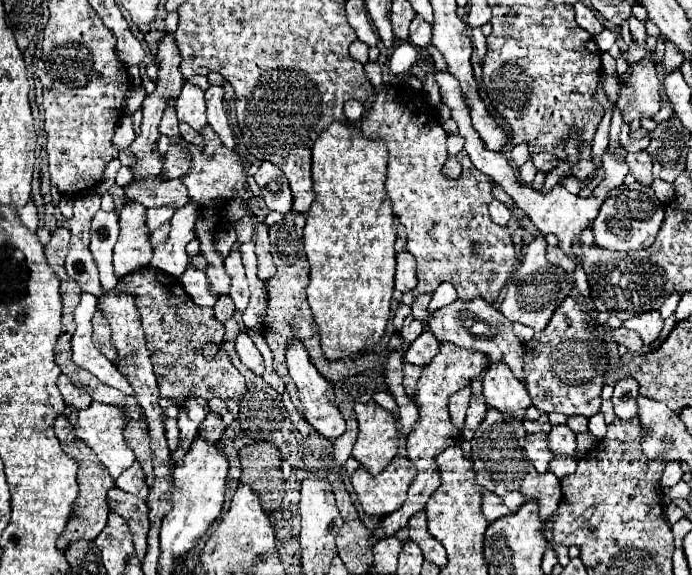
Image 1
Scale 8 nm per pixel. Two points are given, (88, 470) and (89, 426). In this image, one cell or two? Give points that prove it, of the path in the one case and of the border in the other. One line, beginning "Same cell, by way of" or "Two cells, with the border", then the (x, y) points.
Two cells, with the border (74, 428), (76, 436), (89, 446), (89, 449), (95, 453), (99, 461), (105, 465), (109, 475), (117, 481)

